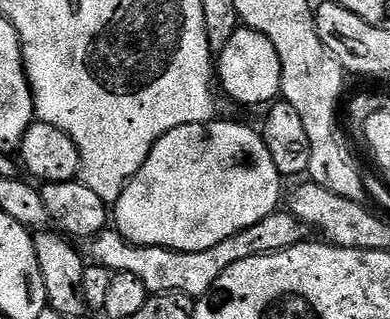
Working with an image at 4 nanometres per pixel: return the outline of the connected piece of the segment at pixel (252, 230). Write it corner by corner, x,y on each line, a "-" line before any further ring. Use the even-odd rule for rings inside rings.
277,208
270,216
258,220
258,224
250,224
250,228
242,228
242,232
202,252
182,252
161,246
135,246
134,243
127,242
114,228
106,228
102,233
87,239
86,254
97,266
104,266
117,274
130,272
132,276
138,276
138,280
146,284
149,295
187,294
189,298
199,300
212,287
214,280
218,280
218,276
222,276
226,268
238,264
238,260
250,260
254,256
266,256
279,250
294,248
305,241
309,234
309,227
302,220
288,213
287,209

